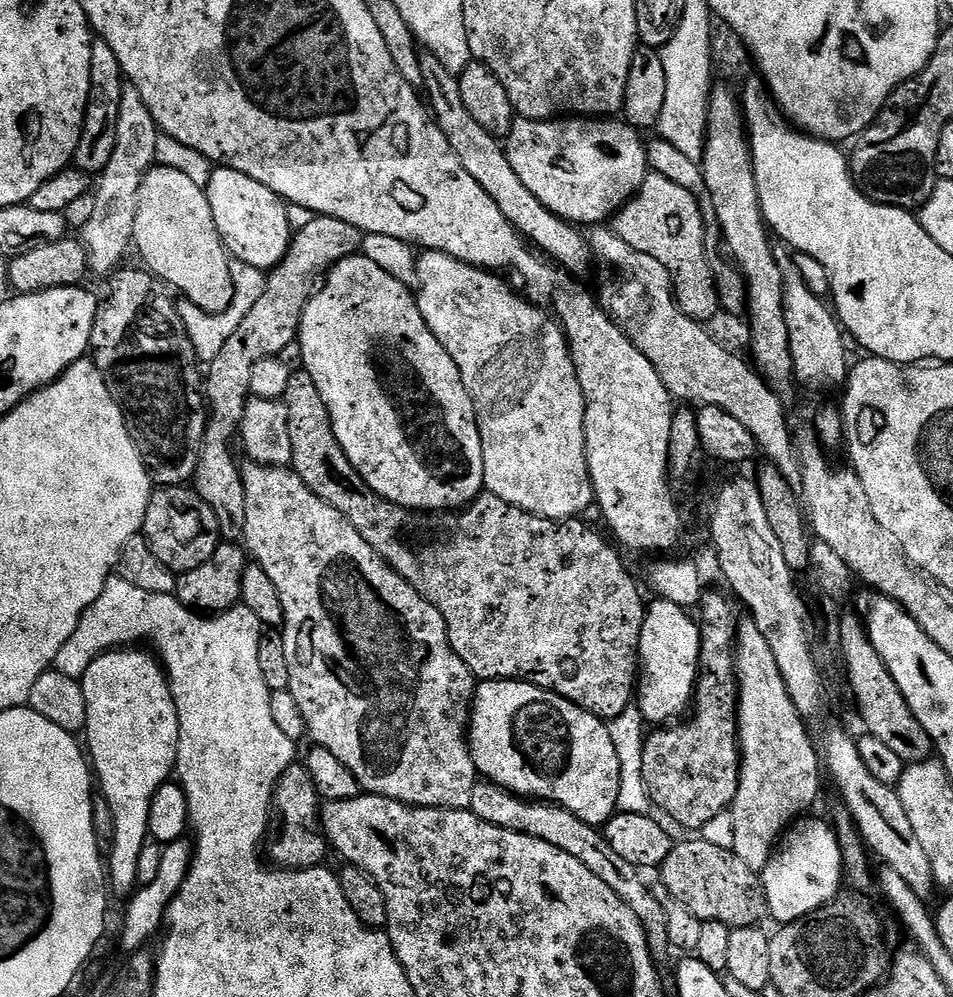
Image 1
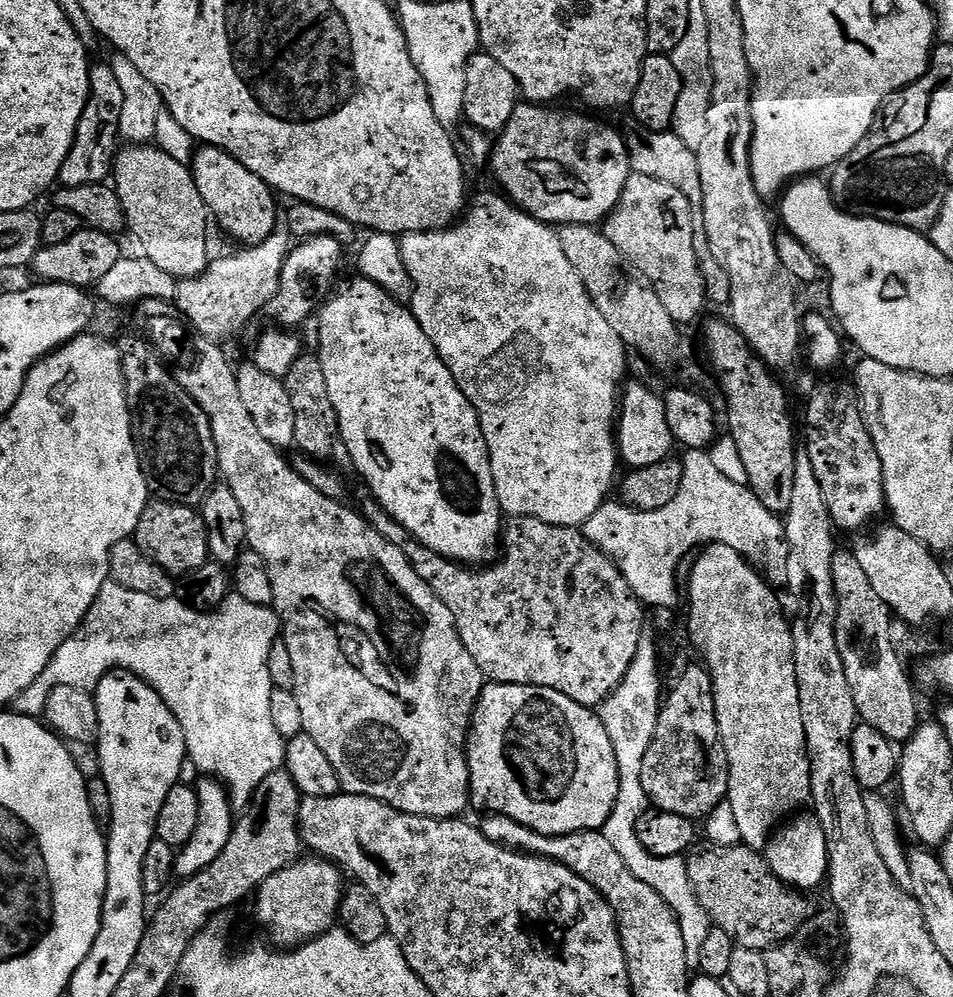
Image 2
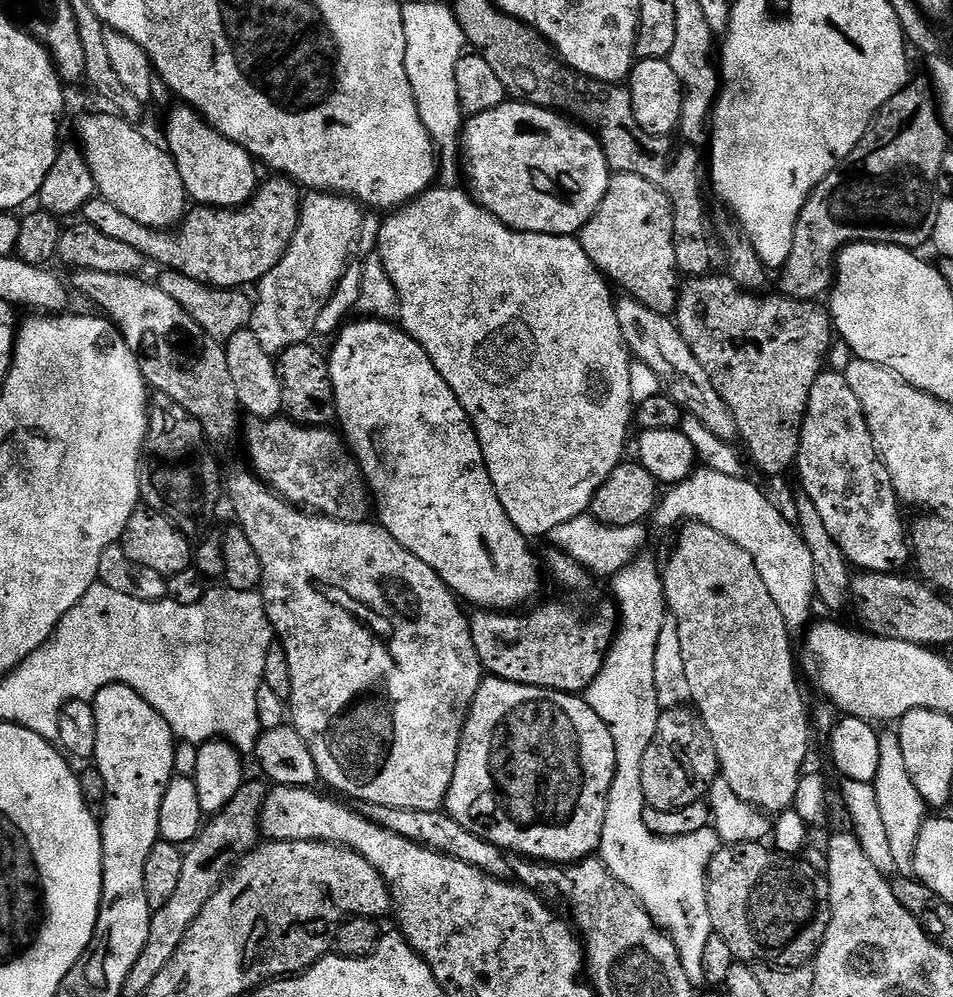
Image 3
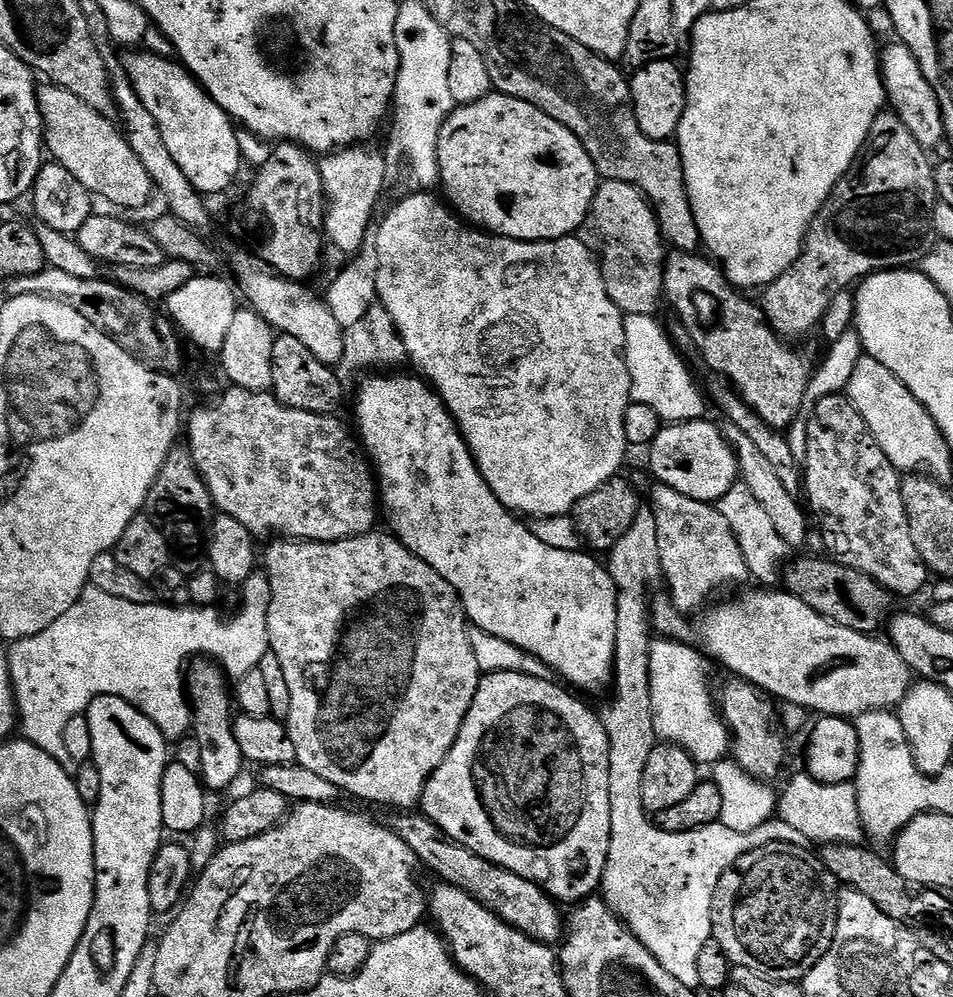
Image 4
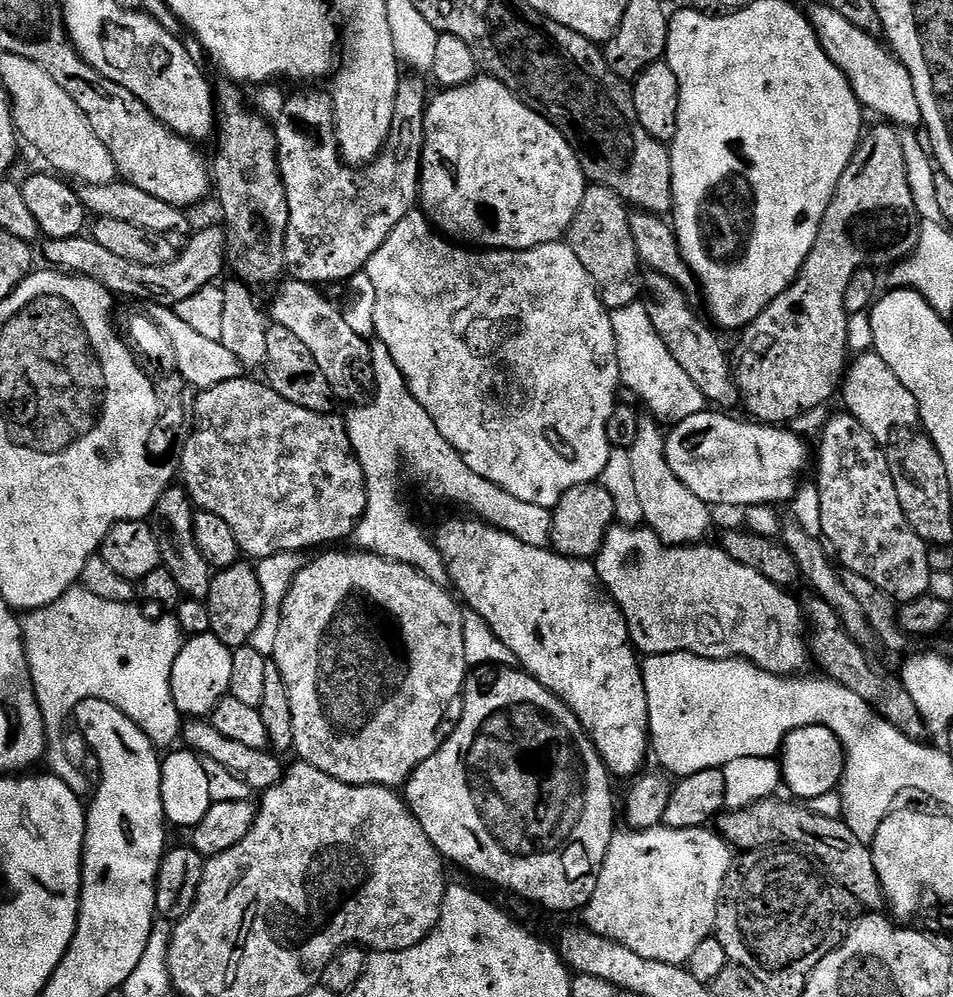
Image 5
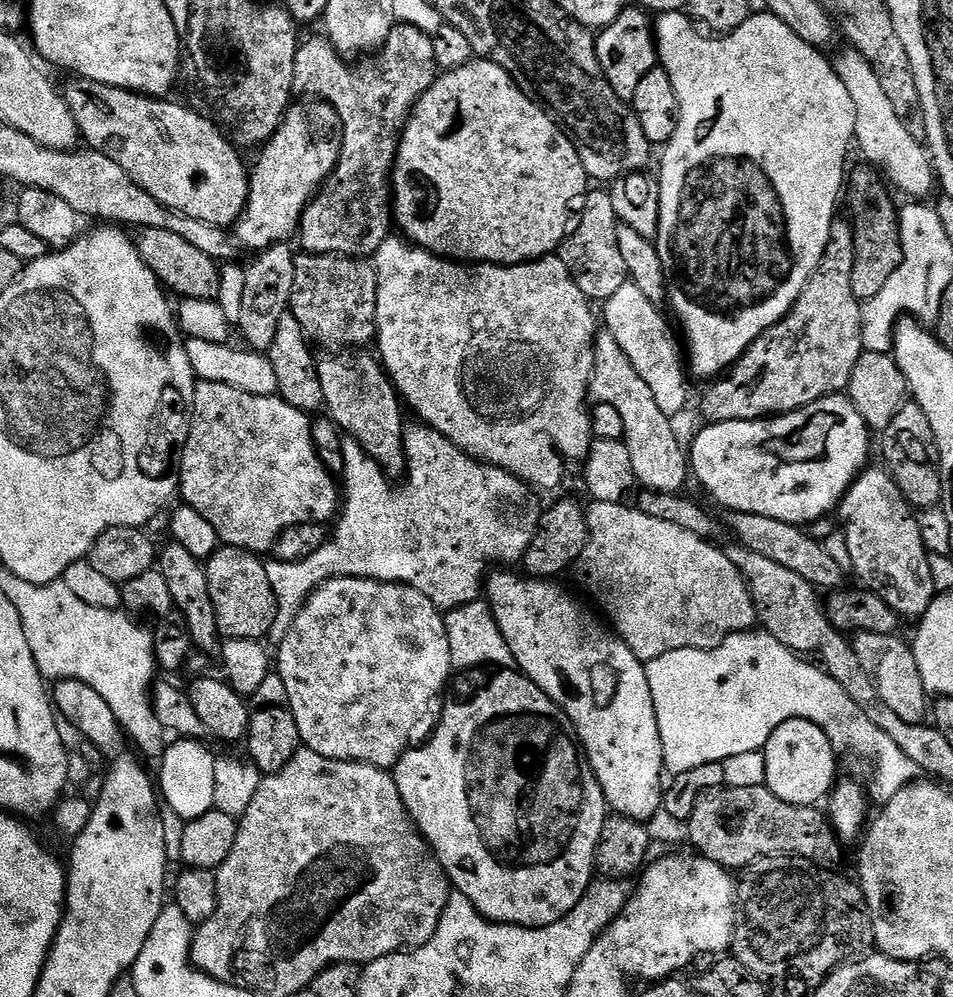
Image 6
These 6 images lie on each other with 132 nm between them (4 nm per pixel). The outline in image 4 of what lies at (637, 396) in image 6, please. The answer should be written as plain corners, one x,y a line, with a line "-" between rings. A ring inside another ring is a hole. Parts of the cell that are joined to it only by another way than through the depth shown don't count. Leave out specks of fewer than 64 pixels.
656,482
653,485
650,511
657,523
662,580
668,583
667,595
681,612
699,613
723,584
740,584
749,579
742,546
719,507
707,500
686,498
665,484

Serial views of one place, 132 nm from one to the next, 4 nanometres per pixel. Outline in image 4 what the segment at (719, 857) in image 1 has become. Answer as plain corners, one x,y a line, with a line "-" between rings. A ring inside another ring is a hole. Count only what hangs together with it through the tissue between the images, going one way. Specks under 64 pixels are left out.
767,844
761,848
750,850
734,862
732,868
727,868
722,874
722,878
716,887
714,902
712,903
712,934
714,940
721,944
722,950
728,955
731,963
735,966
746,966
746,970
758,970
771,980
794,980
803,981
808,975
808,971
821,960
830,950
830,946
836,937
836,927
838,926
838,914
840,913
840,894
836,875
825,866
824,861
820,859
815,851
808,848
799,848
789,844

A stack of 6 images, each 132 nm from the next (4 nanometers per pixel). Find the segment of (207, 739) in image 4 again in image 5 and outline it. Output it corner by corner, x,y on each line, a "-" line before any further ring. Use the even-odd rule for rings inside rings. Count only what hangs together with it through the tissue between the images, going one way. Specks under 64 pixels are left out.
214,634
191,635
180,648
171,667
171,694
181,715
188,718
209,717
214,706
229,695
232,666
233,649
222,644

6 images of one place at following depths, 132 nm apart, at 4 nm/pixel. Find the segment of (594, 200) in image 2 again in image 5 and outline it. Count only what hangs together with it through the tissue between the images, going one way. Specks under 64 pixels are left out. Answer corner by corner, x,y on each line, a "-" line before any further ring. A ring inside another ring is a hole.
480,74
466,86
446,88
437,91
437,93
437,96
435,93
431,97
428,113
424,115
426,118
426,138
424,139
424,156
420,159
420,199
418,201
424,215
432,221
433,225
445,237
456,242
463,242
468,246
475,246
480,250
489,248
530,250
543,244
555,244
563,241
582,206
582,198
586,187
584,171
578,162
576,152
570,146
570,142
566,142
564,135
550,121
542,118
542,114
538,114
533,108
527,108
509,88
502,82
495,80
493,76

